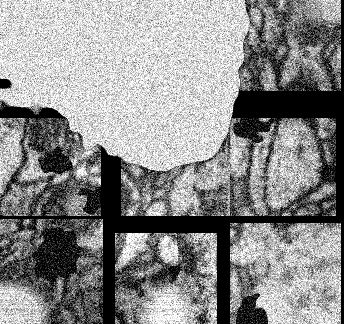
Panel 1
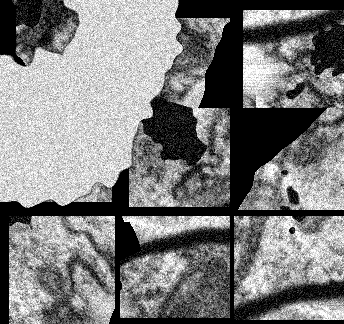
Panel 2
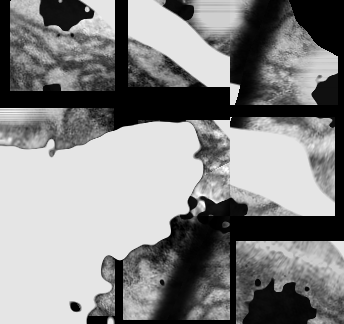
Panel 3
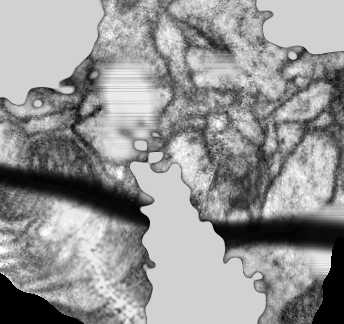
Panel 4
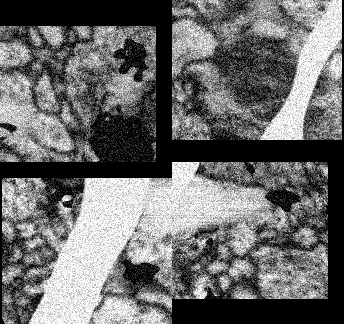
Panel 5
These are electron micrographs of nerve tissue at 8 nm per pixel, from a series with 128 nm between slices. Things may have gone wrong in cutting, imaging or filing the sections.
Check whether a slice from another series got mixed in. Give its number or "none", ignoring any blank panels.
2

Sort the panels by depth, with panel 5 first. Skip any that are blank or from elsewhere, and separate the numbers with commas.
5, 4, 1, 3

